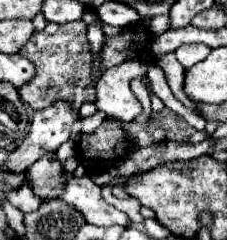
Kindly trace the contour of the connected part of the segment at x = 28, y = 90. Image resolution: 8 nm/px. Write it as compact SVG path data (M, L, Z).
M48 23L44 31L34 33L28 43L20 49L20 55L30 59L36 65L36 75L26 87L20 87L20 97L32 109L42 109L52 105L58 99L70 99L74 107L80 107L84 101L94 101L94 81L92 81L92 53L86 41L86 23Z

